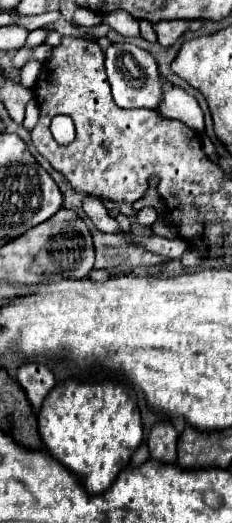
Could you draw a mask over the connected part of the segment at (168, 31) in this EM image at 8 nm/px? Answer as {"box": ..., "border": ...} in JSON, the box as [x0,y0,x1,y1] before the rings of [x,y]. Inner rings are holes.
{"box":[155,21,203,47],"border":[[[161,21],[155,23],[155,33],[157,33],[157,41],[163,47],[173,45],[185,31],[197,31],[203,25],[203,21]]]}

